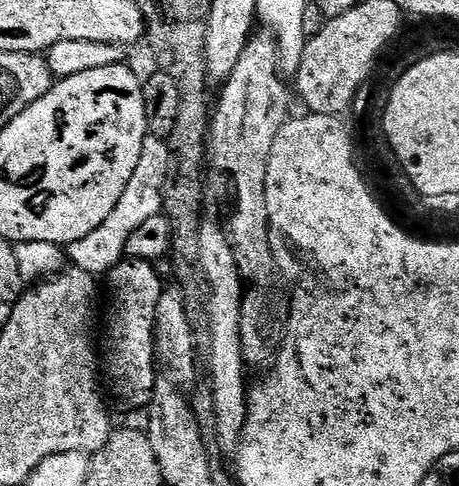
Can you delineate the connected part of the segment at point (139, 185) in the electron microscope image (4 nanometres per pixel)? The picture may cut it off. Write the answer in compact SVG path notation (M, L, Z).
M152 135L145 137L134 176L130 176L130 180L127 181L126 190L122 192L118 204L98 228L90 232L88 236L84 236L82 240L72 242L66 248L66 256L71 265L87 274L104 276L117 263L123 261L126 240L130 238L131 232L134 232L143 221L150 220L151 216L163 211L162 187L166 173L169 172L169 166L170 152L167 141Z

